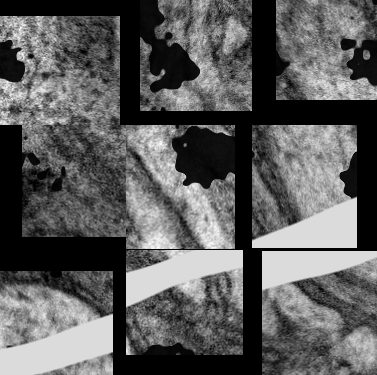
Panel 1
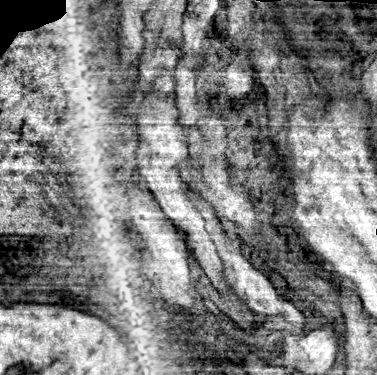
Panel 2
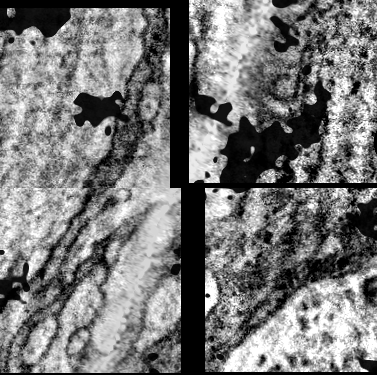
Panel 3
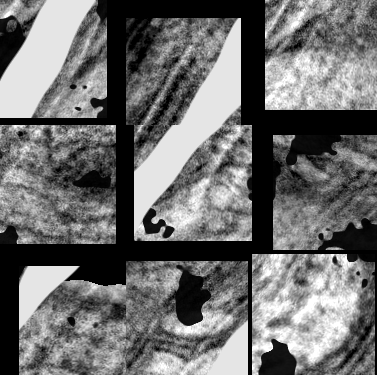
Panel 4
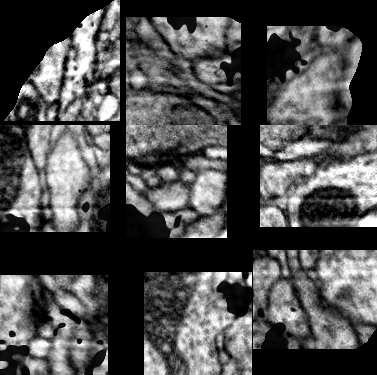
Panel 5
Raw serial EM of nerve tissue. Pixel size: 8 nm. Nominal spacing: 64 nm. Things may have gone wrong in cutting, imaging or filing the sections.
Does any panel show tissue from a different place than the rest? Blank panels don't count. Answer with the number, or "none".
5

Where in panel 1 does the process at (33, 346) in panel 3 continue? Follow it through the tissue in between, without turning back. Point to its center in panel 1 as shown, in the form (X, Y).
(360, 348)

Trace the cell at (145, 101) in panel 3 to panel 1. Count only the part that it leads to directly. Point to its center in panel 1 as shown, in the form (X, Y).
(236, 33)

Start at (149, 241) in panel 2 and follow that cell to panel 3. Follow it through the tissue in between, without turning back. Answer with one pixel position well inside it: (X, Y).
(173, 296)

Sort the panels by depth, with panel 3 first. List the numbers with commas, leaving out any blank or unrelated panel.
3, 4, 1, 2

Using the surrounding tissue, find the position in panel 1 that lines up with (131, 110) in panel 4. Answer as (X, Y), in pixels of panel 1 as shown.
(101, 197)

